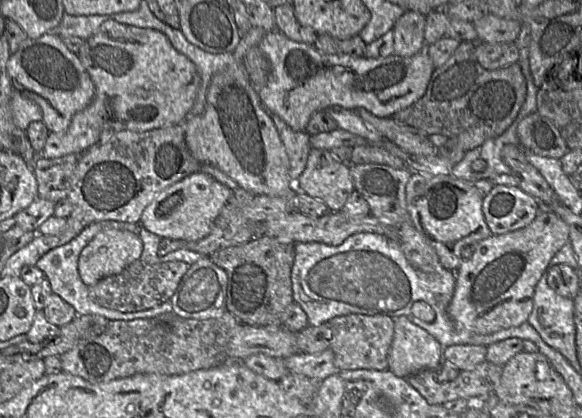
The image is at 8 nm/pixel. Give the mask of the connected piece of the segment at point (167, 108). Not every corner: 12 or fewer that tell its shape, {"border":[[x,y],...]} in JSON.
{"border":[[108,19],[77,53],[95,86],[40,157],[185,121],[201,83],[160,31]]}

